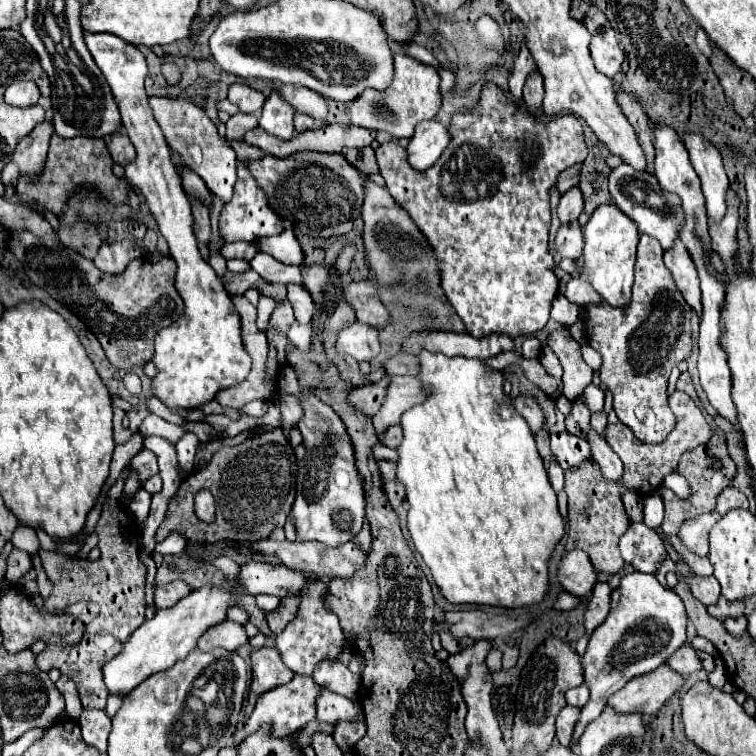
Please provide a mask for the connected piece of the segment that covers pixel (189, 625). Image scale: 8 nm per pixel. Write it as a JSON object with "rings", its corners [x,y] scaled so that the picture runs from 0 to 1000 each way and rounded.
{"rings":[[[266,776],[253,787],[242,790],[226,806],[208,806],[205,816],[192,821],[173,845],[163,853],[160,864],[155,864],[136,882],[136,898],[147,919],[168,919],[187,901],[200,896],[202,890],[224,885],[231,874],[242,872],[261,853],[261,843],[279,829],[279,824],[290,824],[298,819],[300,803],[308,800],[308,787],[292,776]]]}

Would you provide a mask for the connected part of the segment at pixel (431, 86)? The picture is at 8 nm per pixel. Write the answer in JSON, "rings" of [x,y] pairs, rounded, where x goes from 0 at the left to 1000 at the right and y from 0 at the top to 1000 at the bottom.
{"rings":[[[525,70],[522,75],[522,99],[520,110],[509,120],[485,118],[480,126],[467,131],[462,136],[462,155],[467,165],[493,171],[493,173],[509,173],[525,184],[544,181],[549,173],[549,165],[560,157],[573,157],[578,147],[583,144],[583,99],[581,91],[573,86],[562,86],[541,73]]]}

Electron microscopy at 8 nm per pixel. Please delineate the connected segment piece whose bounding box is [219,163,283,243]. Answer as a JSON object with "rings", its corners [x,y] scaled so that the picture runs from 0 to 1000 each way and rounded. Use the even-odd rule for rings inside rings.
{"rings":[[[316,216],[313,221],[316,237],[311,242],[311,255],[308,263],[295,274],[292,287],[290,287],[290,303],[298,319],[308,321],[308,319],[337,319],[343,313],[356,313],[356,311],[366,311],[374,306],[374,292],[353,274],[353,263],[348,263],[348,253],[343,253],[343,247],[337,247],[337,237],[332,237],[332,229],[321,221],[321,216]]]}

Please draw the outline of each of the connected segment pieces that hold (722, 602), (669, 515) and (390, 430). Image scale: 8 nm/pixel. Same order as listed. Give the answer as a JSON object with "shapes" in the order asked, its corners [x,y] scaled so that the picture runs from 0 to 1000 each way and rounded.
{"shapes":[[[[951,790],[951,795],[946,800],[940,800],[940,803],[935,803],[935,806],[938,806],[940,816],[946,816],[951,821],[959,821],[959,819],[980,816],[983,808],[985,808],[985,798],[967,798],[967,795]]],[[[951,567],[946,570],[946,575],[940,578],[940,583],[930,591],[922,591],[917,597],[909,597],[909,602],[903,602],[903,607],[898,610],[898,618],[896,618],[896,626],[903,628],[909,636],[911,636],[911,647],[914,647],[914,655],[909,657],[909,661],[899,661],[886,647],[878,647],[873,655],[880,673],[880,689],[877,689],[877,702],[880,708],[893,708],[898,702],[898,694],[906,689],[906,687],[914,687],[919,681],[927,681],[927,679],[938,679],[946,673],[946,663],[951,657],[951,652],[967,642],[970,631],[972,631],[972,610],[964,607],[964,599],[962,599],[962,589],[959,589],[959,581],[956,575],[951,573]]],[[[517,562],[517,565],[512,565],[512,570],[507,573],[507,586],[509,586],[512,591],[517,591],[517,594],[525,594],[528,586],[530,586],[530,581],[533,581],[533,573],[530,573],[530,565],[528,565],[528,562]]]]}

